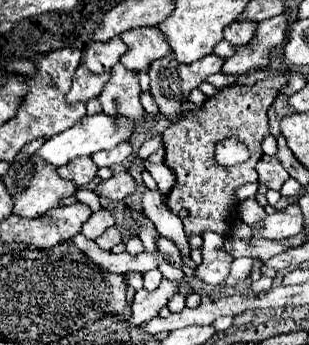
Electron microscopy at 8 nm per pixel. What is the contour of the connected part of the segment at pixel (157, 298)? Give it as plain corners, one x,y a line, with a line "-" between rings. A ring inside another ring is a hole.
159,286
157,290
153,290
153,292
149,292
149,290
145,290
145,288
139,290
139,292
135,292
135,302
133,302
133,306
131,306
133,316
131,316
129,322
131,322
133,326
139,326
139,324
155,318
155,316
159,314
159,308
165,306
167,302
169,302
167,290
161,288
161,286

